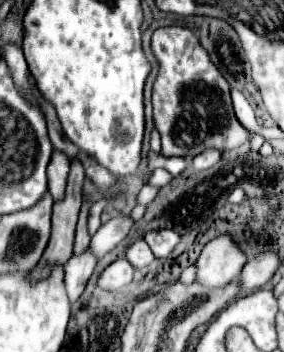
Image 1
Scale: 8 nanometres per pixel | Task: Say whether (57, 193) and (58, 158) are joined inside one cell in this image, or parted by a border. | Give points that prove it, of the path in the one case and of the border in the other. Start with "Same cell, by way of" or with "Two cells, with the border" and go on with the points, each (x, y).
Same cell, by way of (59, 176)

